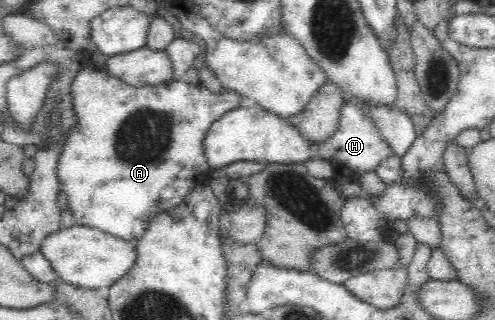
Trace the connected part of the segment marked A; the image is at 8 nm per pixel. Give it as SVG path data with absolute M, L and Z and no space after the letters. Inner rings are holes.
M87 70L79 71L73 79L73 106L75 106L75 112L77 112L77 125L69 131L67 135L67 141L62 146L62 152L59 156L59 163L57 165L57 175L59 176L59 187L61 191L64 191L67 201L69 203L69 211L75 218L75 224L83 225L99 229L104 233L111 236L120 237L125 241L139 240L143 236L147 229L149 229L151 219L156 216L167 212L167 210L181 205L186 199L187 193L194 191L195 185L205 181L207 175L209 175L209 166L207 160L204 159L203 153L203 138L207 128L216 120L219 119L224 113L231 111L232 109L245 106L248 101L243 97L243 94L237 92L237 90L231 90L227 86L223 86L219 93L213 93L204 86L203 83L197 82L196 84L186 83L184 79L173 79L163 83L161 85L142 85L135 87L129 85L125 81L117 78L115 75L111 75L106 70ZM165 187L172 187L175 189L173 197L169 200L162 200L160 191Z

